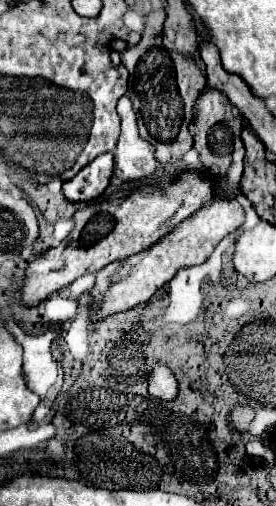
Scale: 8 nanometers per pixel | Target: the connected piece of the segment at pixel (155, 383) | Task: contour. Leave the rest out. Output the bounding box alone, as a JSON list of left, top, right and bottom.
[150,364,178,400]

